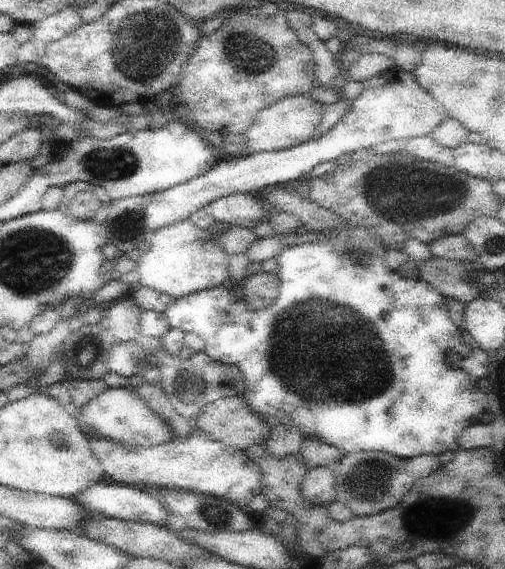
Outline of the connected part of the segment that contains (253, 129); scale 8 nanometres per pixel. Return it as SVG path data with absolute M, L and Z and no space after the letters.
M310 94L291 95L274 103L271 107L259 111L253 120L253 125L244 133L247 147L253 151L279 151L295 147L314 139L315 132L319 129L325 117L324 104L313 99Z

